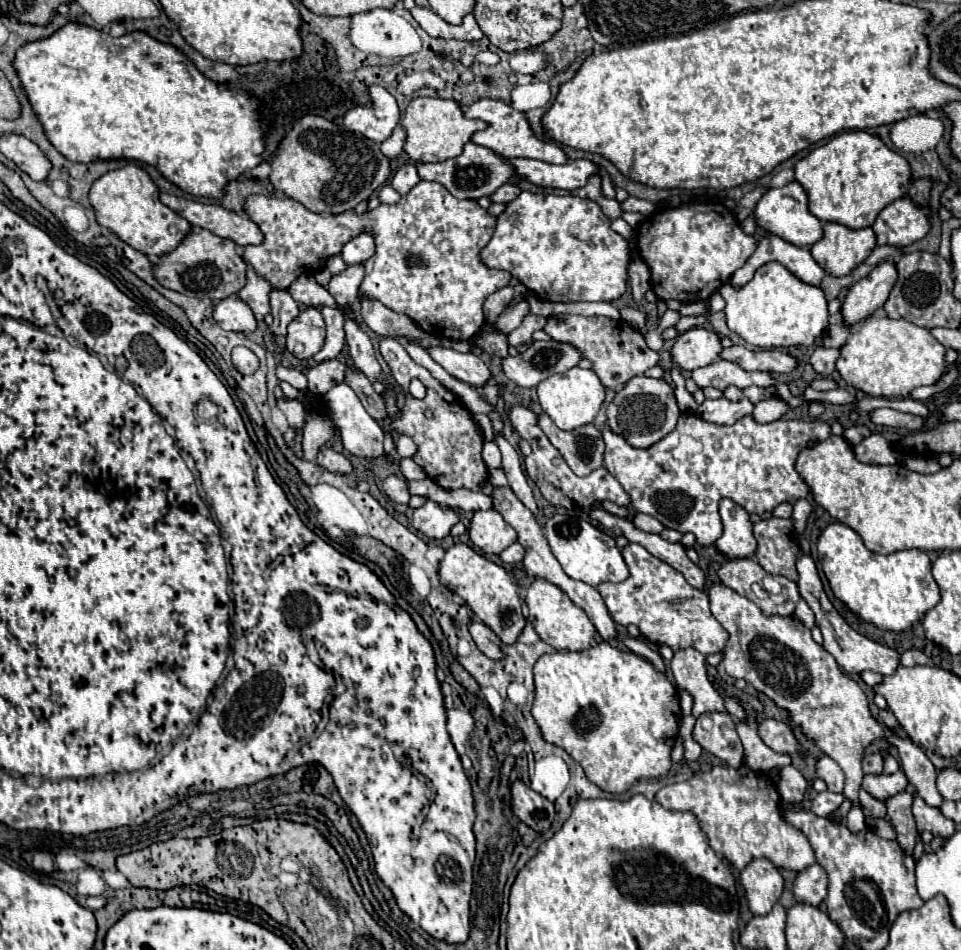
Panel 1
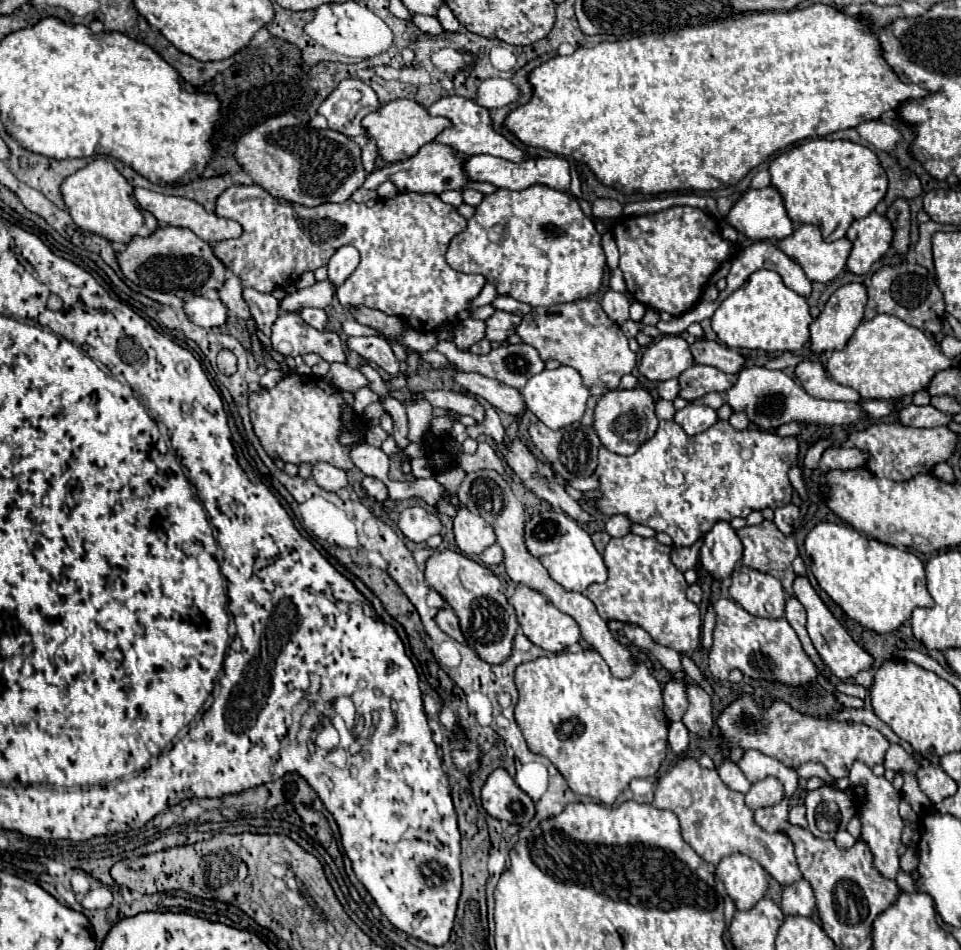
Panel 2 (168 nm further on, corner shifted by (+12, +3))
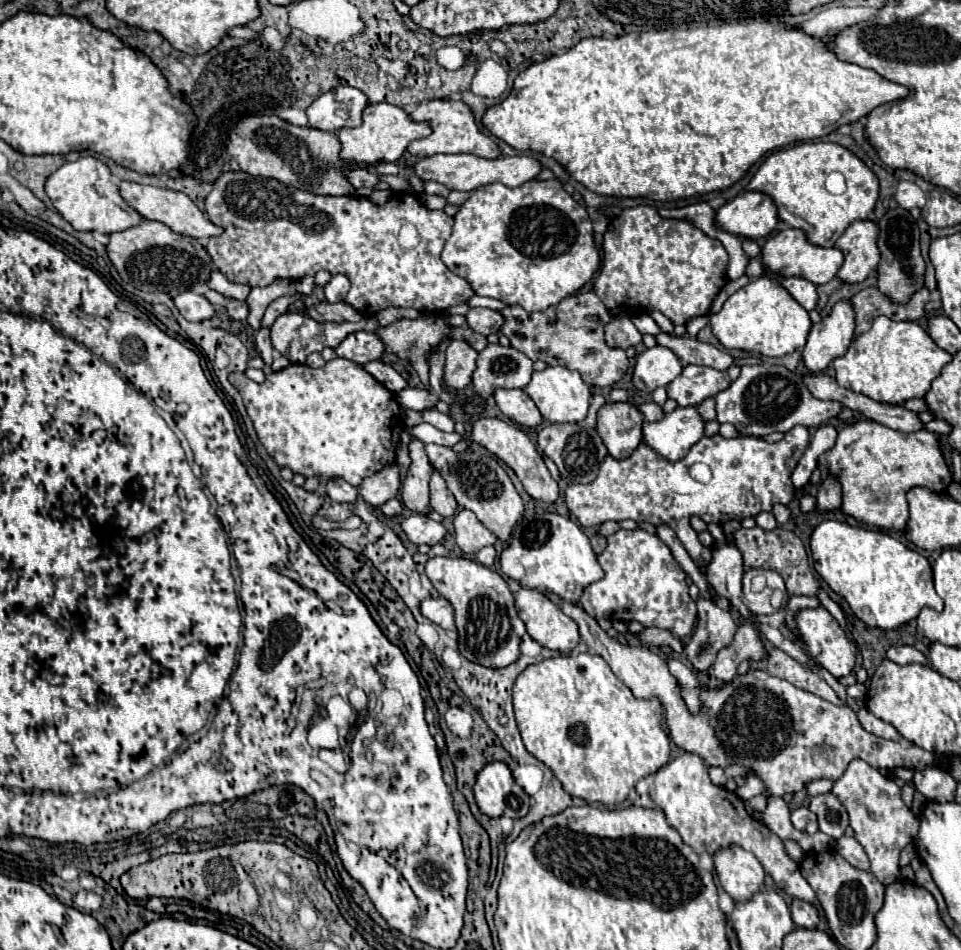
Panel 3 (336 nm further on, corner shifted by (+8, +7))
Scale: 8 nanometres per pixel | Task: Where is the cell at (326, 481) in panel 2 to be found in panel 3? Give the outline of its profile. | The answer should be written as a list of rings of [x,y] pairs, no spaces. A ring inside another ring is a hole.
[[[329,478],[325,484],[325,492],[331,500],[337,502],[353,502],[357,498],[357,488],[345,482],[343,478]]]

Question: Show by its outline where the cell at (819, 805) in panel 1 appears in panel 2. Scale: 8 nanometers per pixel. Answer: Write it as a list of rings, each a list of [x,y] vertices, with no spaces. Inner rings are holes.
[[[793,806],[789,810],[789,824],[793,826],[801,826],[801,828],[807,828],[807,820],[805,820],[805,806]]]

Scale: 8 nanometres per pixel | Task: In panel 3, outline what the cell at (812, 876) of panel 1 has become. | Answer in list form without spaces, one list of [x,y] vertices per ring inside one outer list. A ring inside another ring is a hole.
[[[793,898],[793,902],[791,902],[789,908],[791,908],[793,922],[799,928],[815,928],[819,924],[819,912],[817,912],[817,908],[811,902]]]

